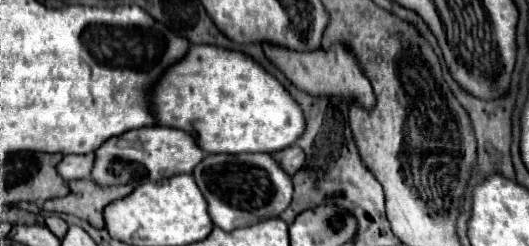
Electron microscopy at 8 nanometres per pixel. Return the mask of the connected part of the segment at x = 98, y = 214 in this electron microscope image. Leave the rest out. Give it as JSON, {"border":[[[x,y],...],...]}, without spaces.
{"border":[[[72,180],[70,190],[72,192],[64,198],[46,200],[42,208],[50,212],[74,214],[78,218],[88,220],[94,228],[104,228],[104,208],[110,202],[128,196],[134,190],[134,186],[98,186],[94,180]]]}

